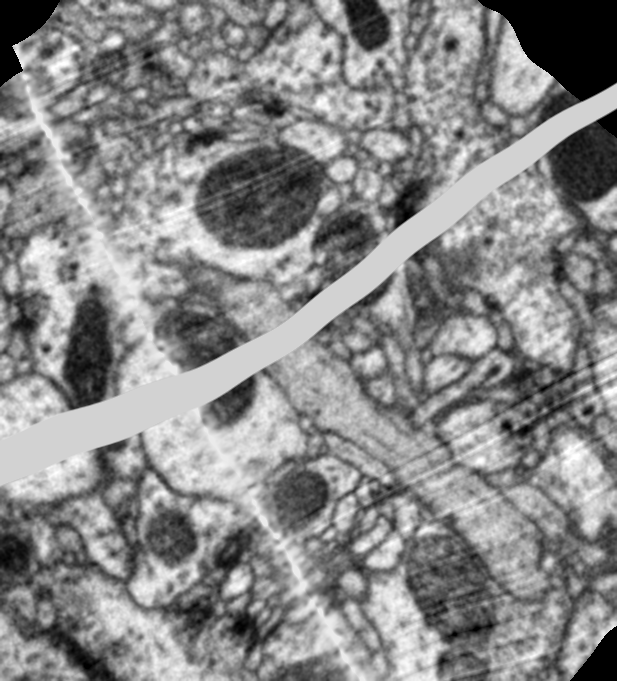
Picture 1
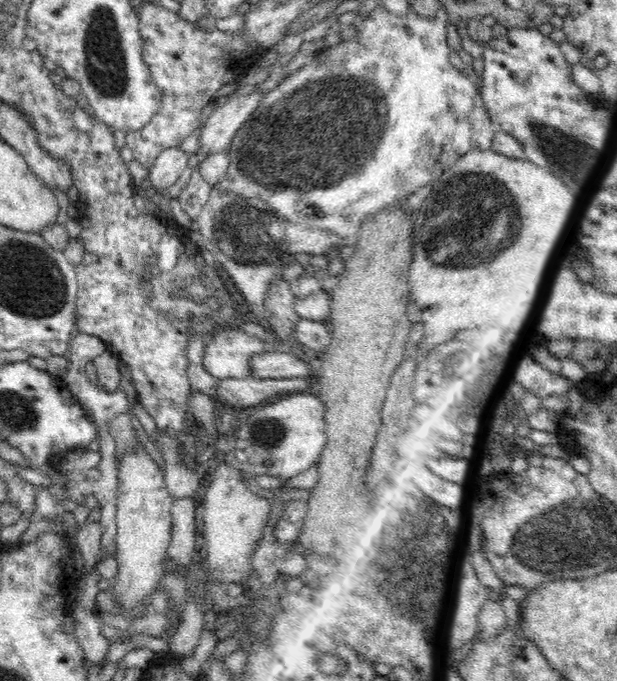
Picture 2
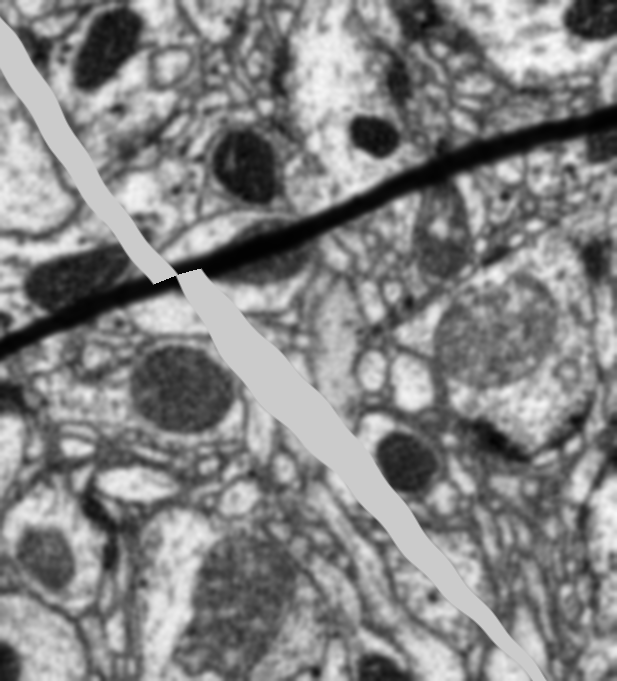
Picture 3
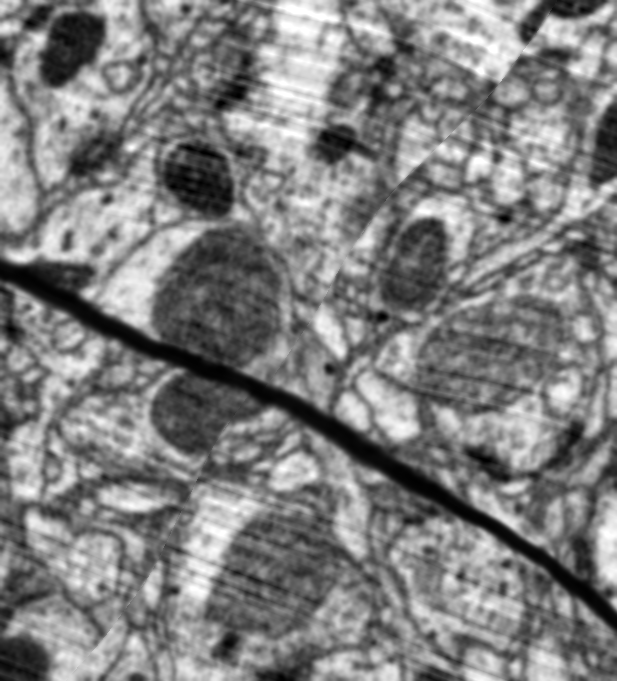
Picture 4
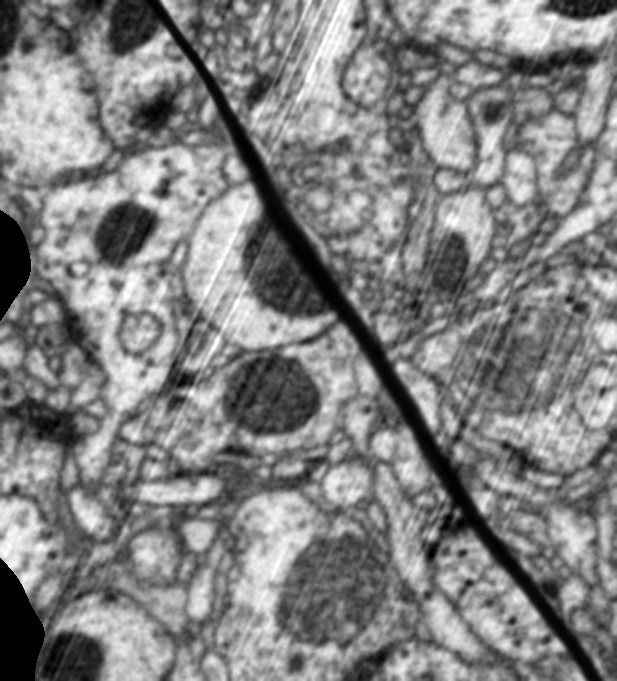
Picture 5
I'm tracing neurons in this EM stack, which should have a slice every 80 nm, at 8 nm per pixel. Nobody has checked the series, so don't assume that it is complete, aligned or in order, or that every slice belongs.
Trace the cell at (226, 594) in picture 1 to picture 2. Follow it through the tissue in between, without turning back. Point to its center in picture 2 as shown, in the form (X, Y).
(526, 372)

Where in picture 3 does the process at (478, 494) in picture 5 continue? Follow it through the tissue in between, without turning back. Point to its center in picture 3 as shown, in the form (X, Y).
(441, 499)

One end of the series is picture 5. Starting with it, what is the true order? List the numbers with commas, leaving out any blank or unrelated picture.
5, 4, 3, 2, 1

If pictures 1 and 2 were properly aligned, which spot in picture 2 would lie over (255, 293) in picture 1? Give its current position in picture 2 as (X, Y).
(378, 219)

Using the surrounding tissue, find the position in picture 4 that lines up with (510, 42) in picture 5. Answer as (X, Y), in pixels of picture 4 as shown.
(481, 66)

